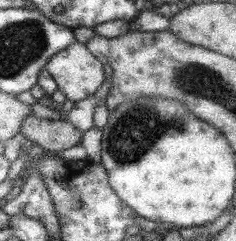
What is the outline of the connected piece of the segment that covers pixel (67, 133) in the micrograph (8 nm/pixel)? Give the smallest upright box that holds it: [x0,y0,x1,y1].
[22,115,82,152]

